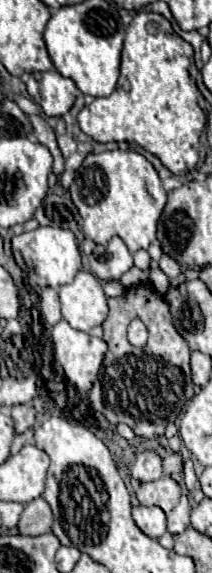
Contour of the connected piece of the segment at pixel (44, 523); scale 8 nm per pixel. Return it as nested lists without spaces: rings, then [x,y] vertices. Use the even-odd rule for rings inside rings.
[[[35,498],[29,504],[25,504],[25,510],[19,520],[19,532],[27,536],[39,536],[51,530],[53,524],[53,514],[45,498]]]

